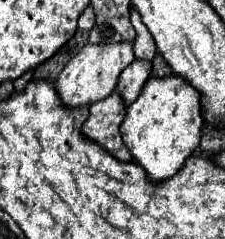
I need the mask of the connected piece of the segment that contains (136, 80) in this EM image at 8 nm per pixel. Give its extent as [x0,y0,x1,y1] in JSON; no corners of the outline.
[116,60,204,182]

